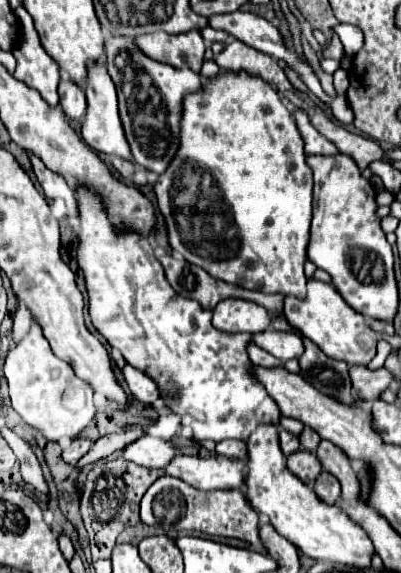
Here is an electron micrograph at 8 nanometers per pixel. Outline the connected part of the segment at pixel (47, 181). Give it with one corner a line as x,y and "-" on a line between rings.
29,152
29,158
31,158
33,172
35,172
37,180
41,182
41,186
43,186
43,190
45,190
45,196
47,196
47,198
65,198
69,216
75,218
75,216
77,216
77,200
75,200
75,192
69,188
67,180
65,180
61,174
49,170
49,168
41,162
41,158
37,158
33,152

